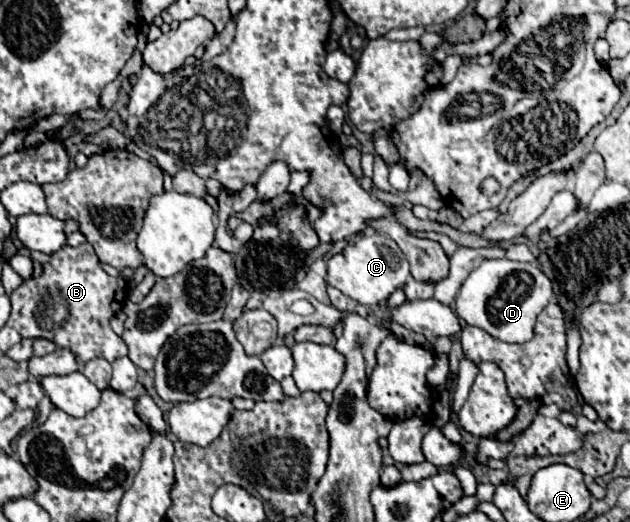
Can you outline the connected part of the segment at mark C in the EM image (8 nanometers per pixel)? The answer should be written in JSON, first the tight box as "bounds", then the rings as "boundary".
{"bounds":[326,233,410,307],"boundary":[[[380,233],[362,235],[362,239],[354,245],[348,245],[342,253],[336,253],[328,259],[328,273],[326,281],[340,289],[350,299],[358,301],[360,305],[374,307],[376,303],[384,303],[398,287],[402,287],[410,277],[408,261],[400,247],[392,239]]]}

